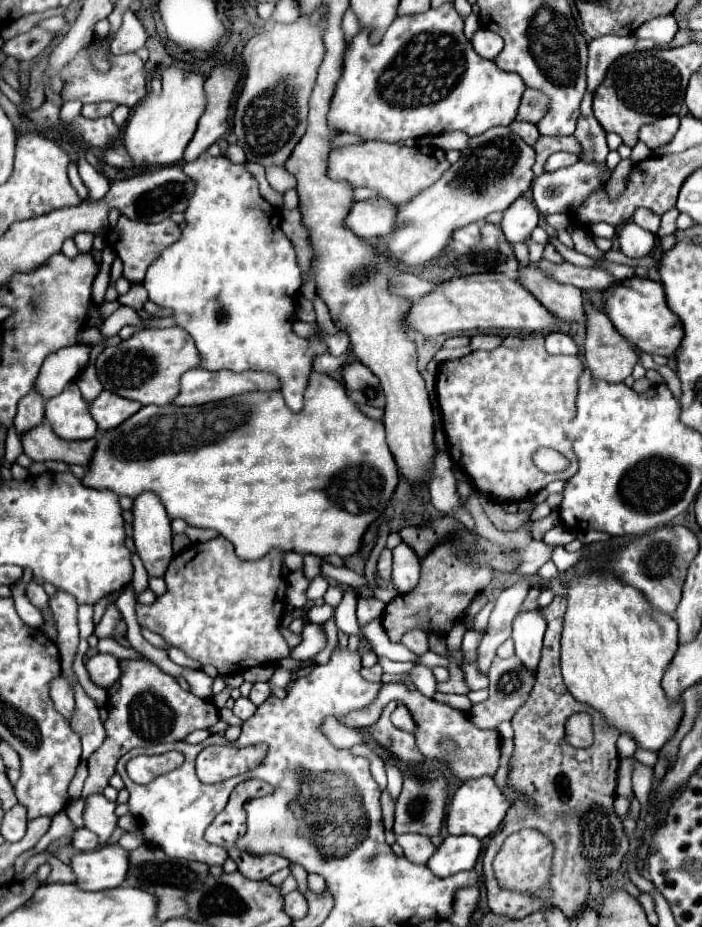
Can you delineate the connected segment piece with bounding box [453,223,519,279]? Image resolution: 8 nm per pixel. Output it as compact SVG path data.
M485 223L481 227L481 241L477 243L477 249L475 247L471 249L471 259L469 255L455 257L453 265L459 271L459 275L495 271L511 275L513 279L517 277L517 267L519 267L501 227L491 223Z

